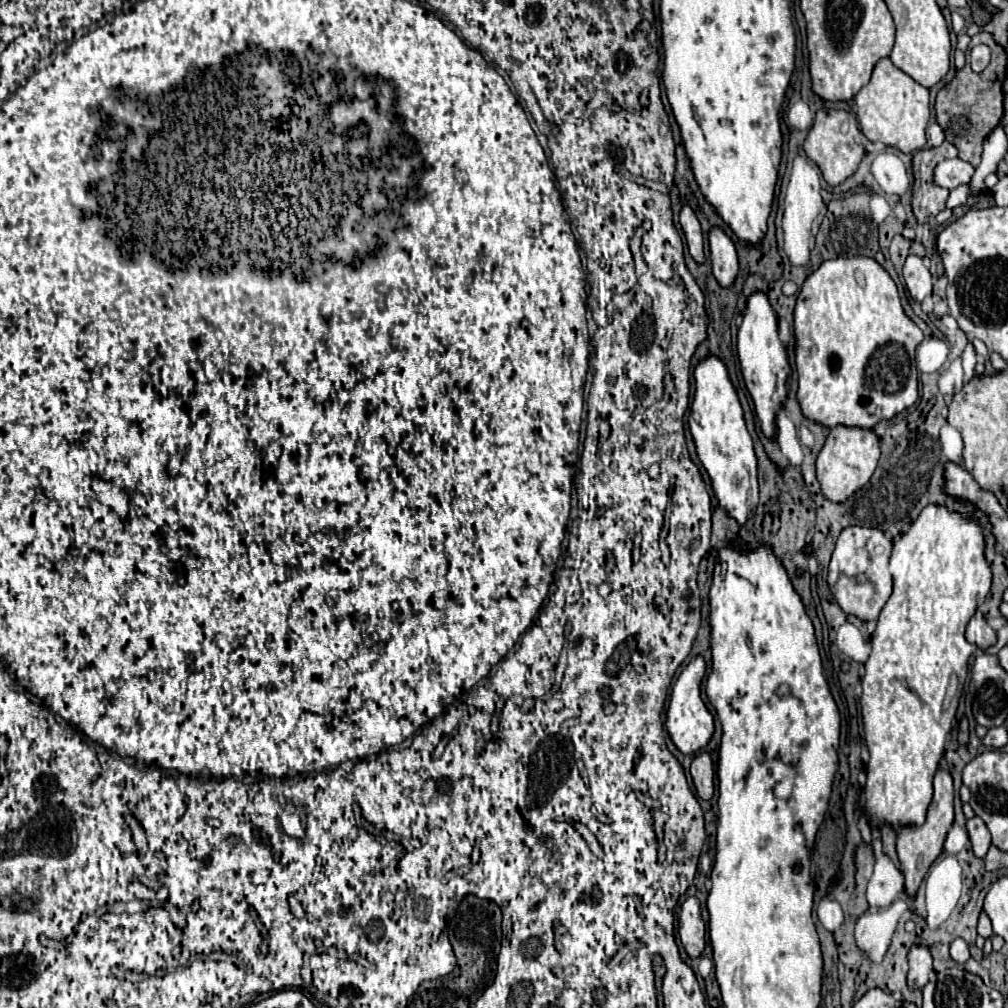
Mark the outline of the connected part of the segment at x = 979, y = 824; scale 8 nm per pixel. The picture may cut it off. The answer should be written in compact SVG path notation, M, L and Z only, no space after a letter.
M973 817L967 821L967 833L969 833L969 839L971 839L971 845L973 845L973 851L977 857L985 857L989 845L991 845L991 833L985 825L985 821L981 817Z

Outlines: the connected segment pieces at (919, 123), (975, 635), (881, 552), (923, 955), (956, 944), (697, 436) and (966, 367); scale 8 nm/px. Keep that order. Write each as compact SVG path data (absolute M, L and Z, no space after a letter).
M889 57L879 59L873 69L871 81L855 95L855 103L855 115L859 119L861 133L869 141L881 141L885 145L901 149L903 153L915 153L925 147L925 127L929 121L929 89L897 69Z
M975 615L969 625L967 625L967 633L965 633L967 641L977 645L979 649L989 649L991 645L997 643L997 633L989 627L989 623L985 621L985 617Z
M845 527L835 543L827 583L829 589L845 613L859 617L861 621L875 621L891 595L891 573L887 571L887 563L891 557L891 541L885 537L881 529L871 527Z
M919 943L911 945L907 959L909 959L909 975L907 975L909 989L925 987L925 983L929 981L929 973L933 971L933 967L931 967L933 957L931 957L929 947L919 945Z
M955 939L951 943L951 957L957 961L957 963L965 963L971 955L969 955L969 947L963 939Z
M707 357L695 369L695 397L687 423L695 441L697 457L711 479L719 505L731 519L735 519L739 525L745 525L759 503L757 459L751 435L745 427L741 403L729 381L725 365L717 357Z
M969 343L963 357L961 357L961 363L963 363L963 383L969 383L975 375L975 361L977 361L977 355L975 355L975 349L973 345Z

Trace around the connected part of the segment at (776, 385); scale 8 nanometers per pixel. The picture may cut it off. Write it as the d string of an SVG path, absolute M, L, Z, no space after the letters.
M761 291L753 293L747 303L743 323L737 335L737 351L739 351L739 365L741 365L743 381L755 403L755 413L759 417L761 431L765 437L773 439L777 437L777 423L775 423L777 413L783 407L783 401L787 397L787 379L791 377L791 365L783 349L783 343L779 339L775 311L771 309L767 295Z

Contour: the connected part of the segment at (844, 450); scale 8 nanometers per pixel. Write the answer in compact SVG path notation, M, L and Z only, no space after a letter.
M835 425L827 441L817 457L817 479L821 483L823 495L833 501L841 503L847 501L861 485L869 481L879 461L879 437L875 435L875 429L863 429L863 427L847 427L847 425Z

